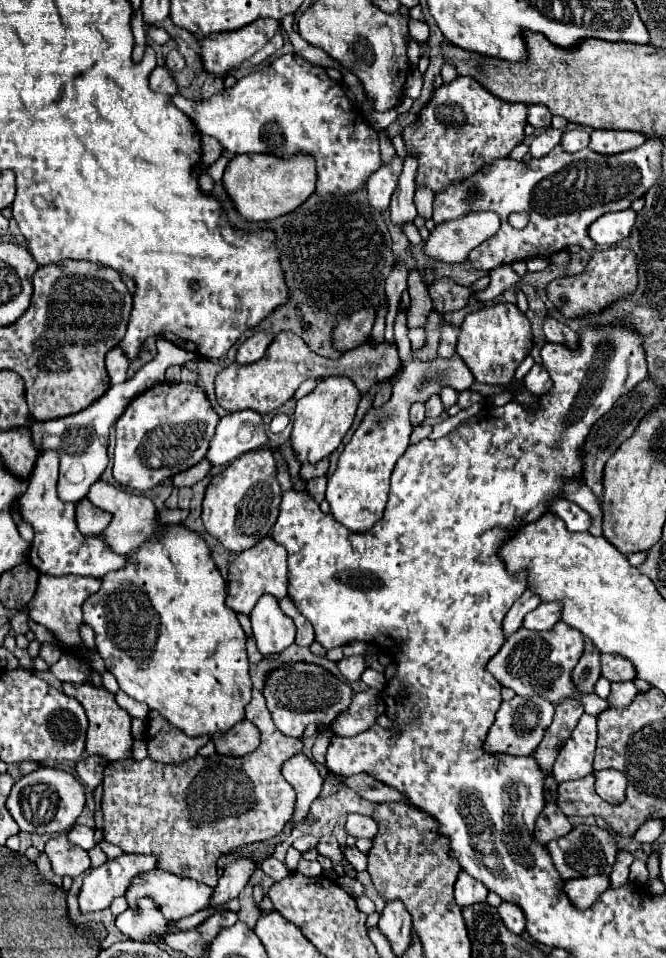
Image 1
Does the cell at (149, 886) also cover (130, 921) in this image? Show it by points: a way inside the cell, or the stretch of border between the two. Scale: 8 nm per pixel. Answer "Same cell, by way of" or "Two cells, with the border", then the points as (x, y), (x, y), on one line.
Two cells, with the border (137, 908), (138, 902), (141, 899), (149, 898), (160, 909), (161, 913), (163, 914), (163, 917), (165, 917), (165, 919), (169, 920), (170, 922)

